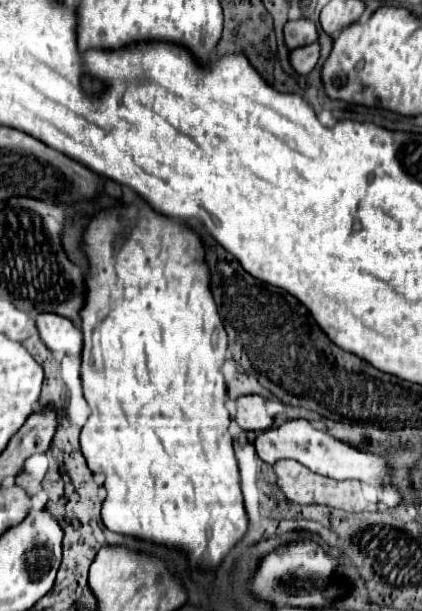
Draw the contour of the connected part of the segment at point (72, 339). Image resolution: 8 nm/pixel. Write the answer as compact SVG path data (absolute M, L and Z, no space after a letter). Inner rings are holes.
M39 314L37 328L39 328L41 340L53 354L59 354L59 356L71 354L77 358L81 356L83 334L67 318L57 318L57 314Z

